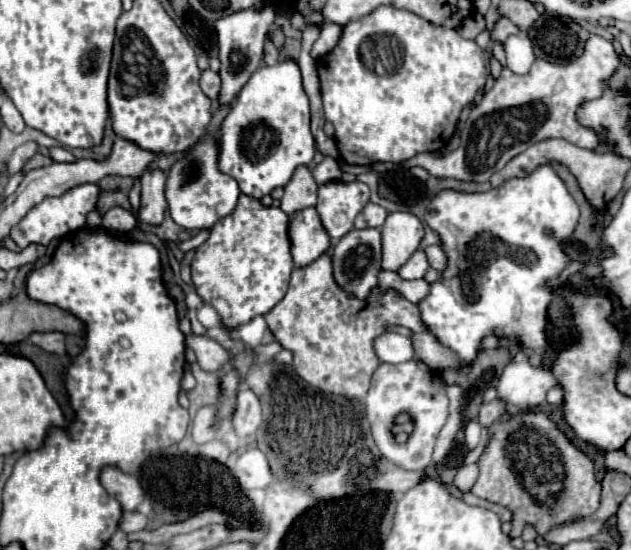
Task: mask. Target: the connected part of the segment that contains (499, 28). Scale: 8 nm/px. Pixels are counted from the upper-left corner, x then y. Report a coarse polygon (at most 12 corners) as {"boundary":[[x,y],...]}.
{"boundary":[[500,17],[490,31],[492,41],[504,45],[522,31],[508,17]]}

